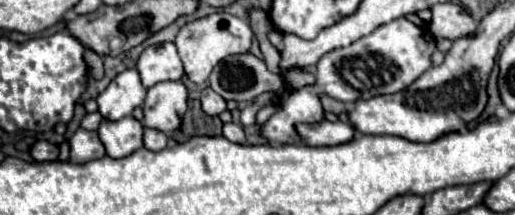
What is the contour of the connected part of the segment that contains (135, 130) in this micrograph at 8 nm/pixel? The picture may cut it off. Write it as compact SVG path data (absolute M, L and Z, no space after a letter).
M135 117L119 119L117 123L109 123L109 119L103 119L97 133L107 149L107 155L113 159L121 159L131 155L133 151L143 147L143 125Z

